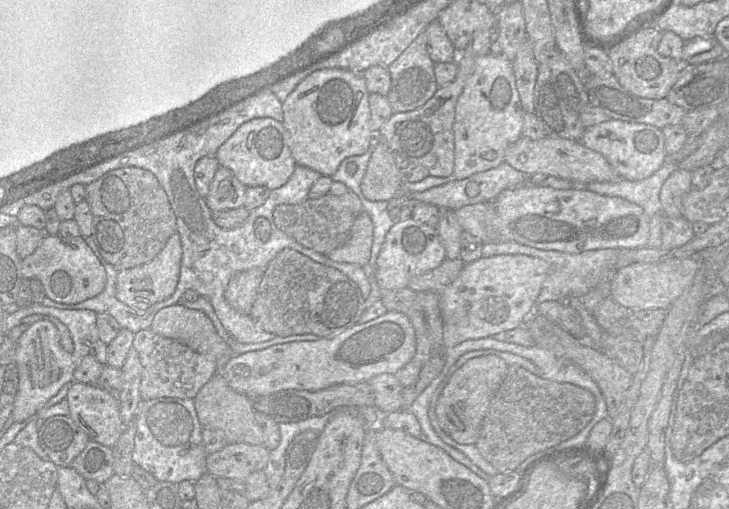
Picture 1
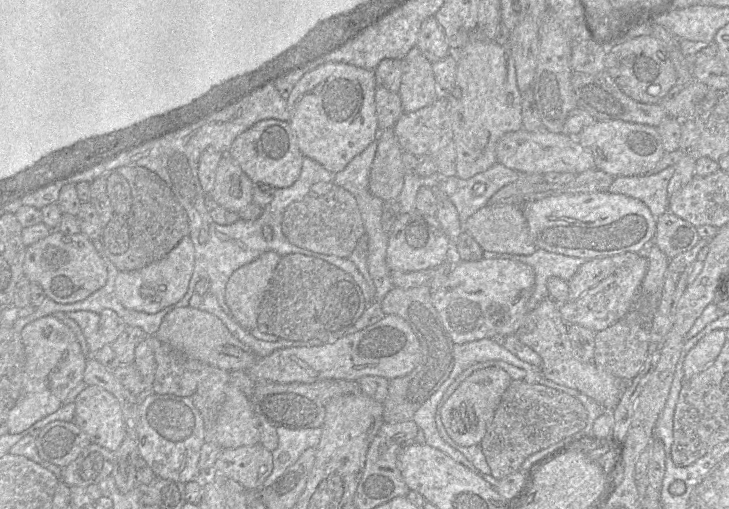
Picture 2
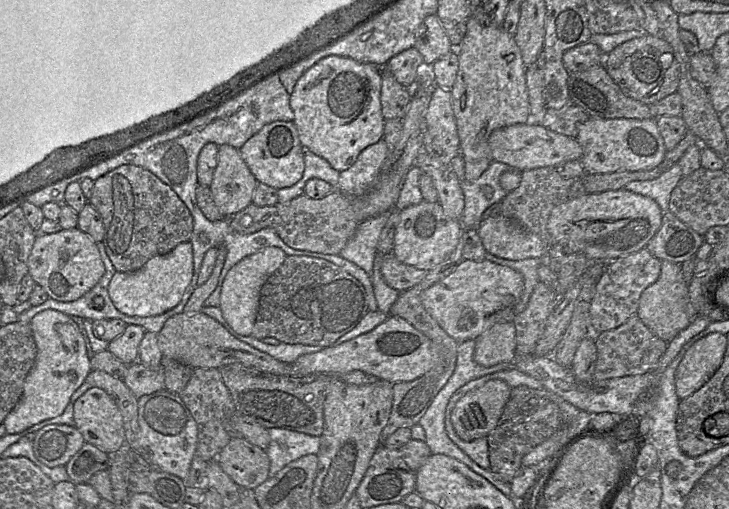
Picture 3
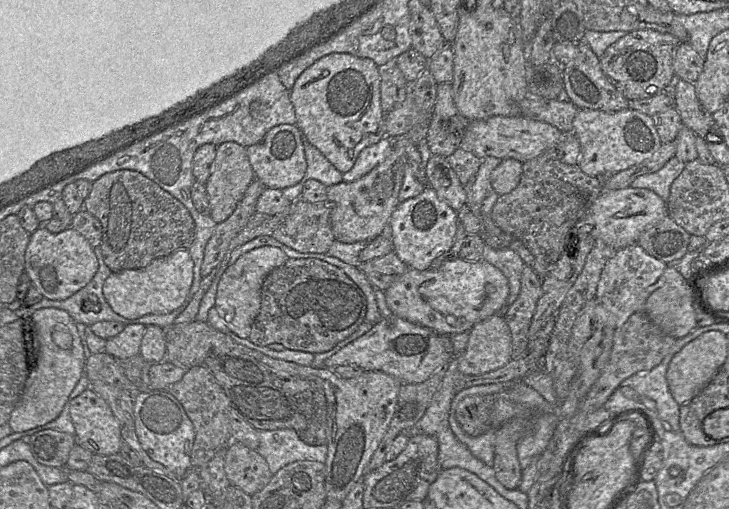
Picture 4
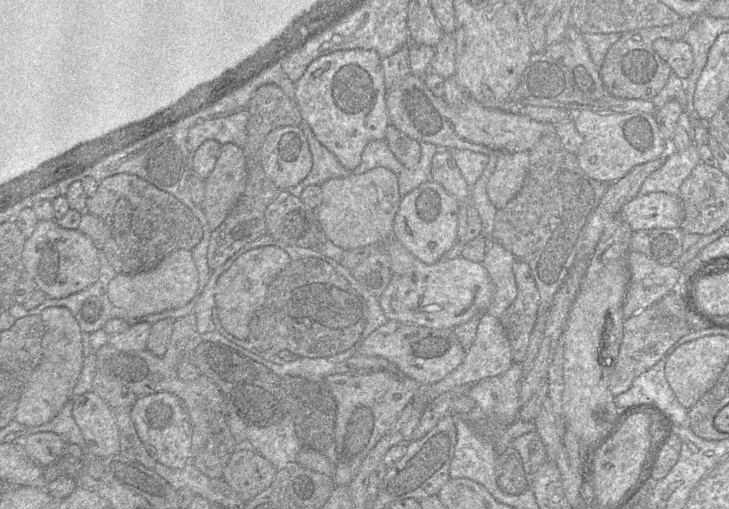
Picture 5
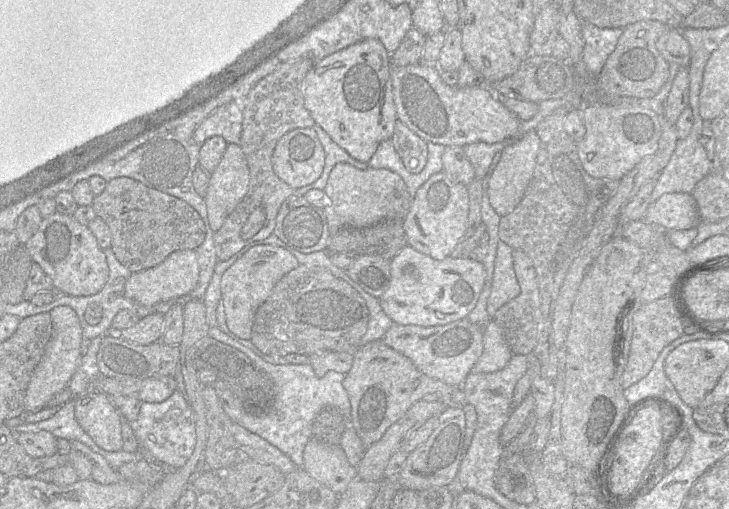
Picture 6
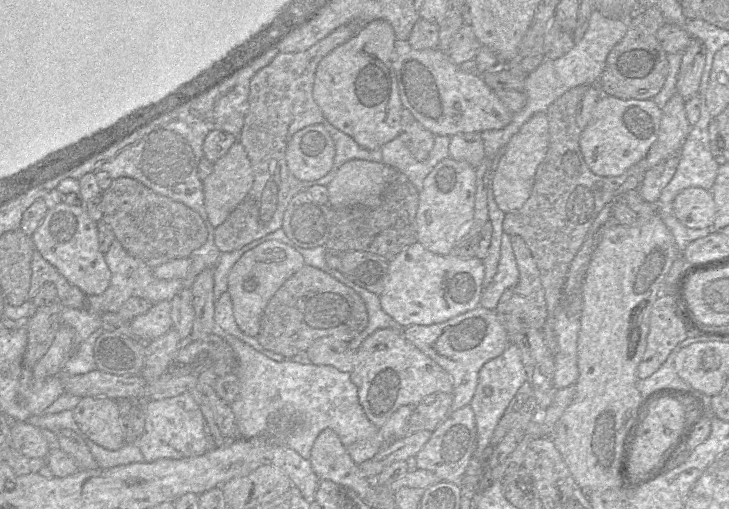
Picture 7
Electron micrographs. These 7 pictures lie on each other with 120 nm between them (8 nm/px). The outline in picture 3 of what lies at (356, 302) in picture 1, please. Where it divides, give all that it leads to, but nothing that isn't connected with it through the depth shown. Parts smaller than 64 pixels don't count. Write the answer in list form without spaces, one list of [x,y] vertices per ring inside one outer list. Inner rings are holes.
[[[286,256],[284,262],[260,289],[256,319],[251,336],[258,340],[272,337],[286,344],[328,347],[355,328],[369,312],[364,286],[335,264],[309,256]]]

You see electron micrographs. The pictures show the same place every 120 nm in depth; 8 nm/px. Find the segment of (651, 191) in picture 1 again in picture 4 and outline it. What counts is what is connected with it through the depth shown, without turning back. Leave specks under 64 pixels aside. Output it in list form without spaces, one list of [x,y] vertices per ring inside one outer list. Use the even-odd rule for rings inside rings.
[[[674,156],[658,171],[638,176],[631,183],[630,187],[649,189],[667,203],[670,187],[684,167],[685,163]]]

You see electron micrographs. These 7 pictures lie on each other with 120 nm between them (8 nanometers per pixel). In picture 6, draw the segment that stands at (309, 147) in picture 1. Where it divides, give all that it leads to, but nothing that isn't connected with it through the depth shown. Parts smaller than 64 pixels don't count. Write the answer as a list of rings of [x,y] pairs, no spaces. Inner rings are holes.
[[[364,39],[313,64],[303,80],[304,105],[315,123],[359,162],[367,163],[379,144],[390,139],[393,134],[397,114],[393,101],[390,57],[391,54],[386,51],[381,41]]]

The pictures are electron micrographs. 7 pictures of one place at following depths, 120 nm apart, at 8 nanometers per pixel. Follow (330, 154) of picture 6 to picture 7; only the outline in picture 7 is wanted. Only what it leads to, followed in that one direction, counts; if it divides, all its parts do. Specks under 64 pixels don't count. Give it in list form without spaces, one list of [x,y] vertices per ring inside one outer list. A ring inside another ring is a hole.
[[[324,120],[322,124],[334,143],[335,155],[333,159],[333,166],[324,177],[316,181],[304,182],[304,190],[315,185],[327,187],[327,185],[335,177],[338,168],[347,161],[365,160],[377,163],[381,162],[382,153],[380,149],[366,150],[360,147],[352,138],[337,130],[326,120]]]

